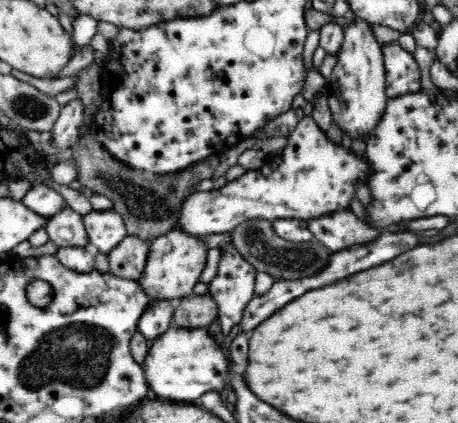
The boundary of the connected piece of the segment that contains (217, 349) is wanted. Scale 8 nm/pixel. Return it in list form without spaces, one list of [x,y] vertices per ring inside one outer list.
[[[171,326],[154,340],[142,362],[150,395],[163,400],[193,402],[206,392],[222,392],[230,384],[231,351],[211,336],[206,327]]]

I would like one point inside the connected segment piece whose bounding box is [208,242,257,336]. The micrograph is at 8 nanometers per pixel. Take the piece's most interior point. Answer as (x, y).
(232, 288)

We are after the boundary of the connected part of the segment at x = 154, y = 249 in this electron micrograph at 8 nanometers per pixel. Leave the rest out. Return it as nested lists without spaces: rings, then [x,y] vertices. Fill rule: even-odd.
[[[182,230],[169,231],[149,242],[147,266],[142,276],[138,278],[140,287],[154,300],[172,300],[173,298],[192,295],[194,286],[200,282],[202,270],[206,265],[206,252],[209,248],[204,243],[204,237],[189,236]]]

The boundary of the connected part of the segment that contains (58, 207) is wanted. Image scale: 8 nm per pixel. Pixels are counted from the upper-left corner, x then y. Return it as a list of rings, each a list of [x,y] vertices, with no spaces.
[[[48,185],[32,186],[21,201],[29,210],[46,220],[59,214],[68,205],[60,191],[50,188]]]

